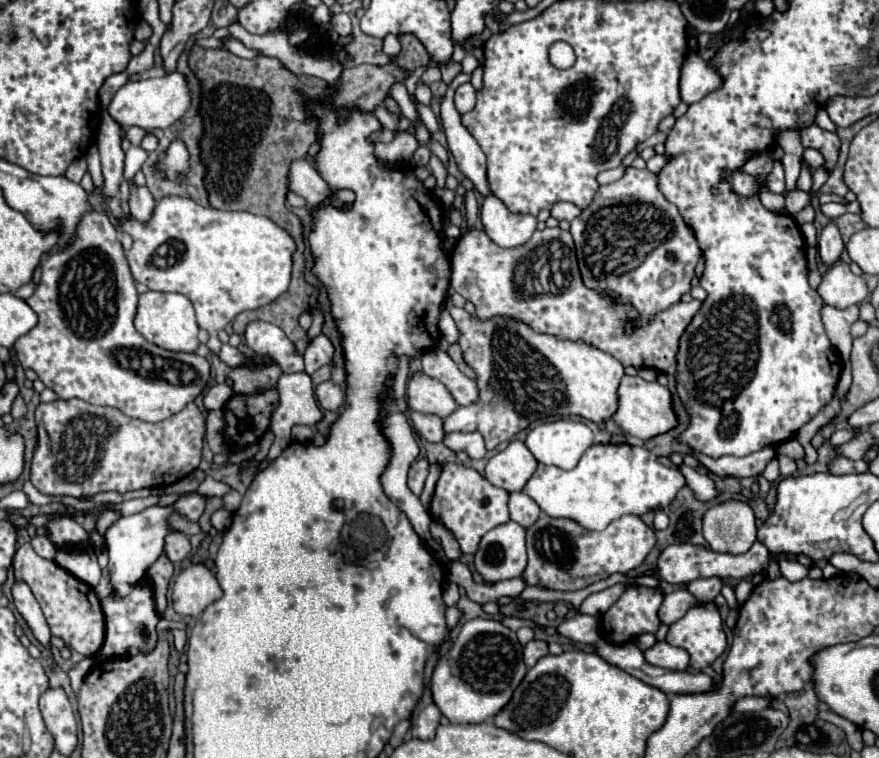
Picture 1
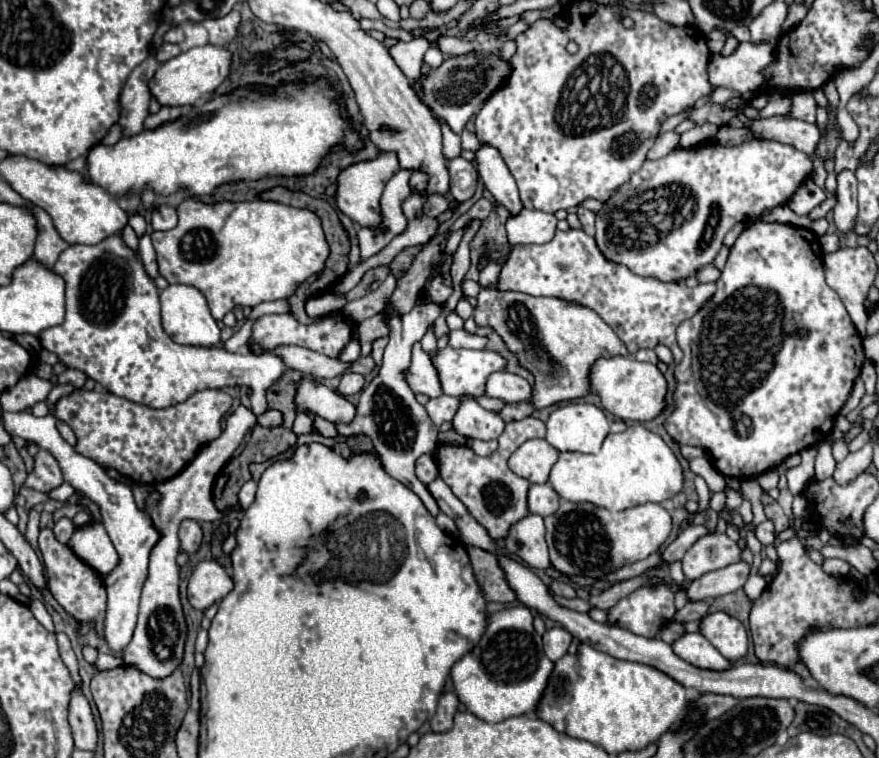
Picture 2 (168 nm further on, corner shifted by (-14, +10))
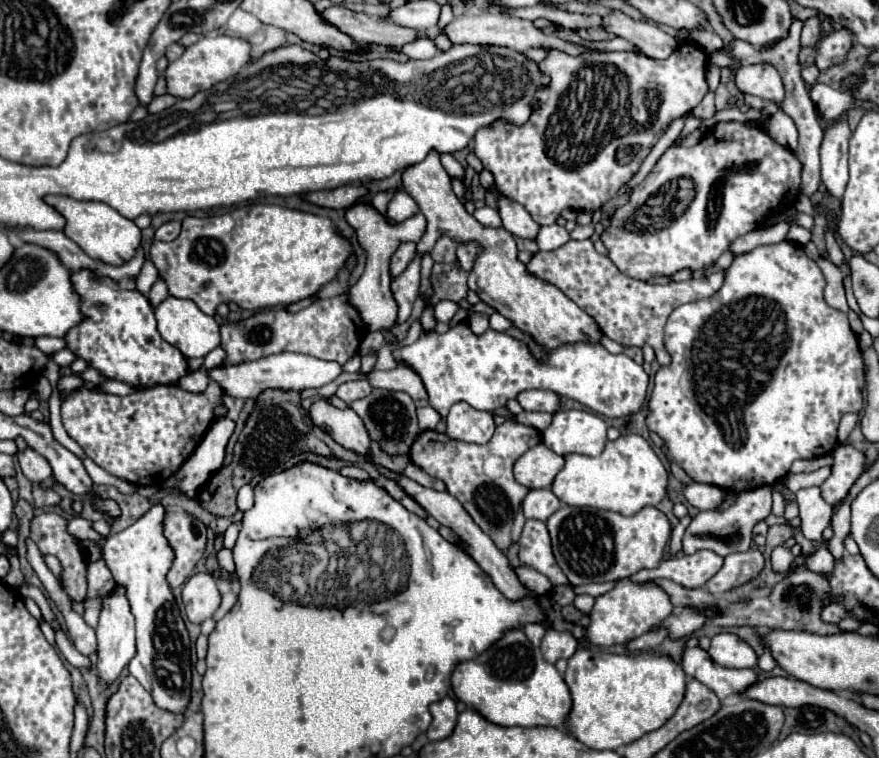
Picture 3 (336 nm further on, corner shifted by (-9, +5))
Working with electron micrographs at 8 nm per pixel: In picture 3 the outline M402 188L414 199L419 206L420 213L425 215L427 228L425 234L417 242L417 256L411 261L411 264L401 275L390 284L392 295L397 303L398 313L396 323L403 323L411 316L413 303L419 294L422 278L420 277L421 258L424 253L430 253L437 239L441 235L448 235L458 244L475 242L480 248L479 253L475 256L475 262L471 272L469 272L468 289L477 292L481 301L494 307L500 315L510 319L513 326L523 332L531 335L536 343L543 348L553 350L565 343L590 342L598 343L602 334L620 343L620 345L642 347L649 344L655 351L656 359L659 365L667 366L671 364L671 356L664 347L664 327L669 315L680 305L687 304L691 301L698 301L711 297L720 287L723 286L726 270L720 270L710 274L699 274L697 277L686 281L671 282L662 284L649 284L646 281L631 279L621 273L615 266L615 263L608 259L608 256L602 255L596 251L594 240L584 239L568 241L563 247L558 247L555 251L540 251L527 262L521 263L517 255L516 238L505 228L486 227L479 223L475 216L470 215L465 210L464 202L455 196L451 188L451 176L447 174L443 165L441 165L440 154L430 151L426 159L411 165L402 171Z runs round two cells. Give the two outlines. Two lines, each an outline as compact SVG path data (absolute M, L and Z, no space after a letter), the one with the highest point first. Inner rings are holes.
M430 151L426 159L402 171L402 188L414 199L420 213L425 215L427 228L417 242L417 256L401 275L390 284L392 295L397 303L396 323L403 323L411 316L413 303L419 294L421 258L430 253L441 235L448 235L458 244L475 242L480 248L469 272L468 289L477 292L481 301L494 307L500 315L510 319L513 326L531 335L543 348L553 350L565 343L598 343L602 336L595 319L583 311L577 303L569 299L559 287L545 282L527 270L526 264L519 261L516 238L505 228L486 227L475 216L465 210L464 202L455 196L451 188L451 176L441 165L440 154Z
M594 240L568 241L555 251L540 251L527 262L527 270L559 287L569 299L595 319L602 334L620 345L642 347L649 344L659 365L671 364L664 347L664 327L669 315L680 305L711 297L723 286L726 270L699 274L686 281L649 284L621 273L615 263L596 251Z

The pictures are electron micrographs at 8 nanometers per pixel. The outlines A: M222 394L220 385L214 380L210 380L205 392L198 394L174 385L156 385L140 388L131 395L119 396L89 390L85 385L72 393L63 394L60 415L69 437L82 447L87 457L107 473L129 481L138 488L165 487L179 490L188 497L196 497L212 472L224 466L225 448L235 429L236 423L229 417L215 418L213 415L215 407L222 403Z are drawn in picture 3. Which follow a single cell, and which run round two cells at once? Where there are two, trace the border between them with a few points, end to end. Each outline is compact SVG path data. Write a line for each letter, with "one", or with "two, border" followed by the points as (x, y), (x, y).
A: two, border (215, 418), (194, 451), (165, 482), (165, 486)

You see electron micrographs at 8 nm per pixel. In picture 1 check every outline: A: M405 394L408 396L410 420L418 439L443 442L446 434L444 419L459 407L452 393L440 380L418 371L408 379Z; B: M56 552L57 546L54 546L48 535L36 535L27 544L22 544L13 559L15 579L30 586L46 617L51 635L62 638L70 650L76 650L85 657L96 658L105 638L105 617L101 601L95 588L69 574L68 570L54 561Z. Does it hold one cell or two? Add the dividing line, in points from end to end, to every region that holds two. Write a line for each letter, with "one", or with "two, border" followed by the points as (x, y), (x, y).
A: two, border (410, 410), (435, 413), (443, 419)
B: two, border (31, 541), (30, 545), (40, 555), (53, 561)

